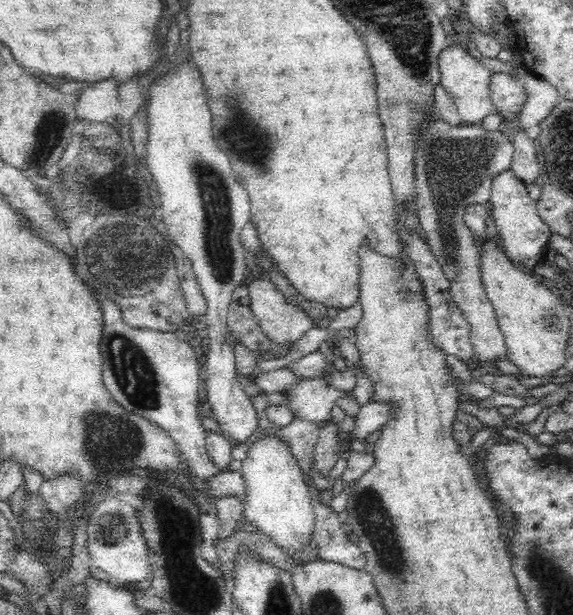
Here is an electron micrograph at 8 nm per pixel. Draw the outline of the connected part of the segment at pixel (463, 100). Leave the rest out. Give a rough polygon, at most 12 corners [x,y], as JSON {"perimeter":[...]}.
{"perimeter":[[462,43],[438,55],[439,84],[462,123],[495,112],[493,74]]}

